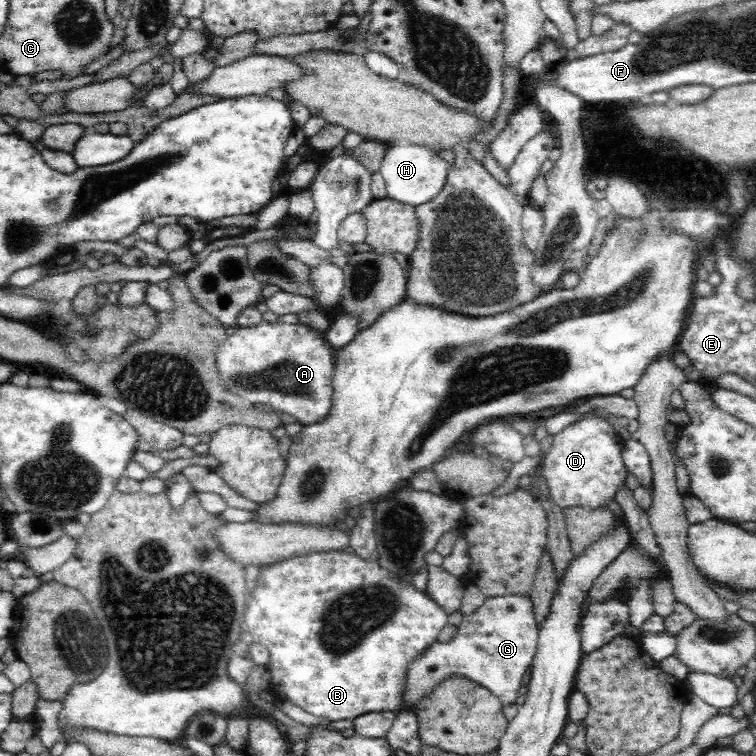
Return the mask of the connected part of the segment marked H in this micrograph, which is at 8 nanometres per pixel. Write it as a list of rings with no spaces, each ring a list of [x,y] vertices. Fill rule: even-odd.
[[[416,143],[388,146],[379,172],[385,182],[387,197],[404,205],[418,206],[430,202],[444,188],[449,164],[438,152]]]

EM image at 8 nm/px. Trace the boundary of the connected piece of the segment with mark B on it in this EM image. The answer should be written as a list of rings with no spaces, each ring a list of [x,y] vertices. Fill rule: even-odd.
[[[320,551],[294,555],[266,564],[259,571],[256,590],[247,597],[243,626],[249,640],[269,650],[268,684],[276,698],[289,700],[330,722],[401,709],[400,694],[408,664],[434,644],[438,632],[446,626],[447,614],[440,605],[418,592],[408,580],[393,576],[375,560],[364,561],[356,553]]]

